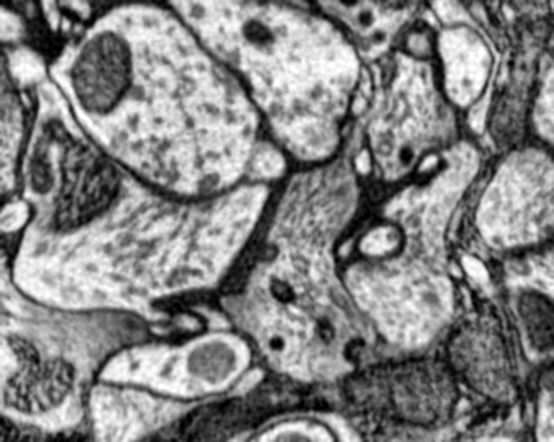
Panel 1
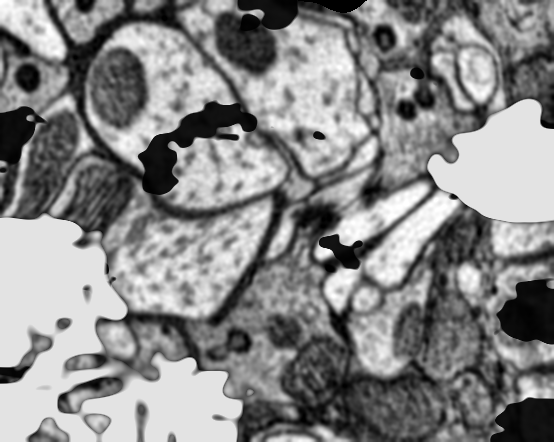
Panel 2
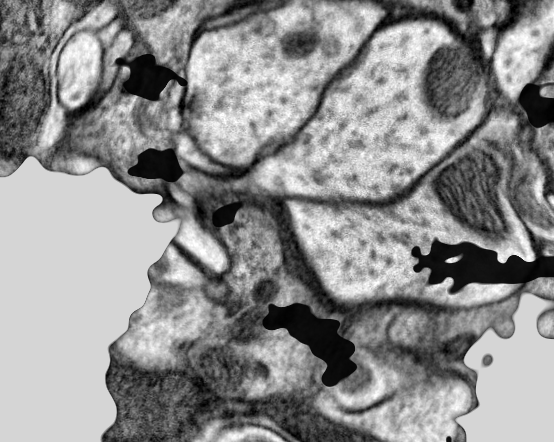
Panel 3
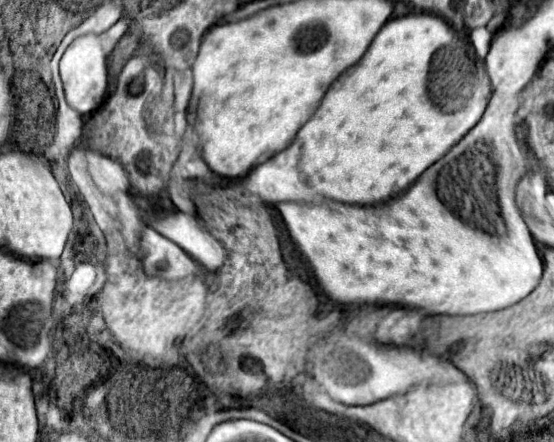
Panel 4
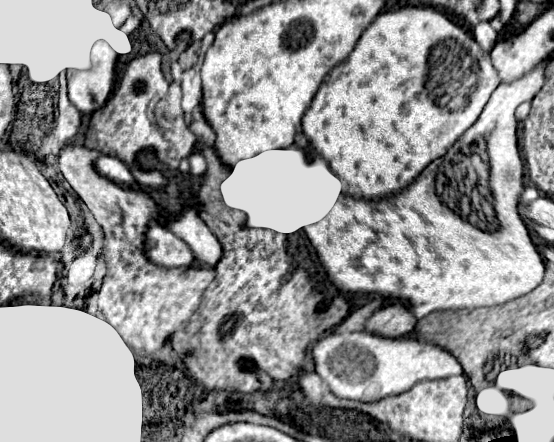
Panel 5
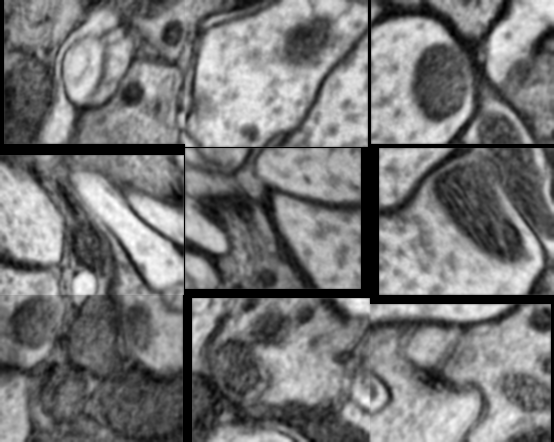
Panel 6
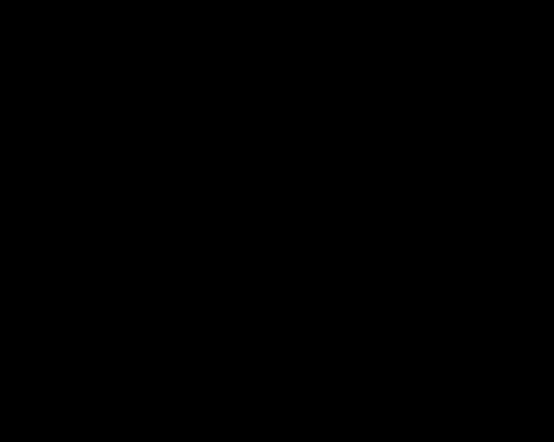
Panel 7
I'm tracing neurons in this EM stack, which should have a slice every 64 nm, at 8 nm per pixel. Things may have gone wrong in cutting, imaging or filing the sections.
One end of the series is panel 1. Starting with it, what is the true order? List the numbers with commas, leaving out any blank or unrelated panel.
1, 5, 4, 3, 6, 2

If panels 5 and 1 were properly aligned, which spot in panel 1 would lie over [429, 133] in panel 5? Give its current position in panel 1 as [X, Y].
[124, 133]

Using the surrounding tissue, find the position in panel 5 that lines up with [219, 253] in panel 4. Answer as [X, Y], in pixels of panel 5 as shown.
[223, 248]

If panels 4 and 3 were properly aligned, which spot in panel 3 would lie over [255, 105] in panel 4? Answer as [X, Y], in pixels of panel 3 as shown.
[252, 103]

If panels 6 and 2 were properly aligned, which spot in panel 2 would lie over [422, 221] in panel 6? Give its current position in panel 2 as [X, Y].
[140, 221]

